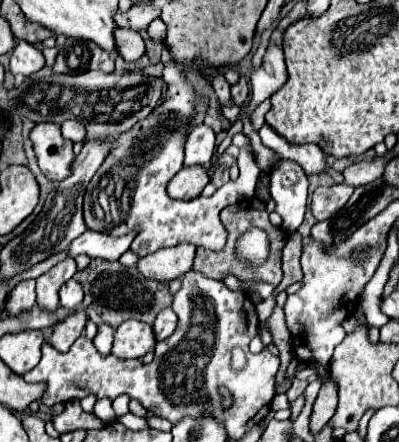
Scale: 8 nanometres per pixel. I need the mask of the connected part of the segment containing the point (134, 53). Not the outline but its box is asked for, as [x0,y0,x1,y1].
[115,30,145,62]

